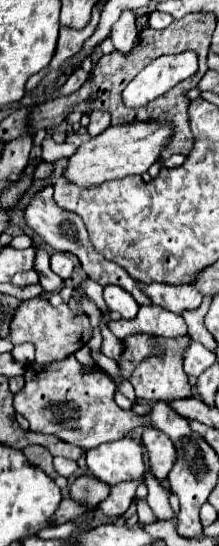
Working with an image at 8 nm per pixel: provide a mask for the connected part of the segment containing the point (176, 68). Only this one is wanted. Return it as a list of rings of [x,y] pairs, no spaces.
[[[184,52],[178,56],[160,56],[148,64],[122,92],[124,104],[140,108],[150,100],[162,96],[180,80],[190,78],[196,72],[196,54]]]

